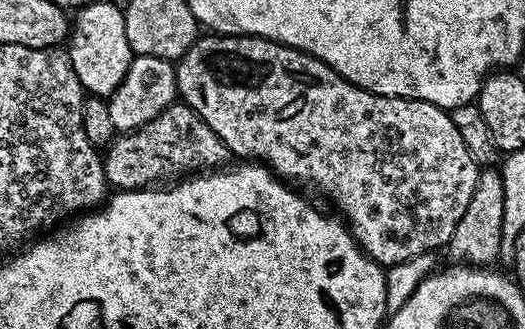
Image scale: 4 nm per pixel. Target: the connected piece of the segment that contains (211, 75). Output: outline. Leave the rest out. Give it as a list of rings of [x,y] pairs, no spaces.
[[[202,34],[190,45],[189,52],[176,60],[175,66],[178,96],[189,104],[189,108],[199,118],[207,121],[207,125],[225,142],[234,156],[241,155],[237,157],[260,161],[282,180],[292,181],[294,184],[314,183],[338,207],[336,210],[347,224],[353,240],[373,262],[381,264],[382,268],[388,269],[397,263],[414,259],[416,255],[432,252],[432,247],[444,248],[455,233],[455,225],[459,225],[459,217],[467,213],[471,193],[475,193],[479,168],[471,153],[467,153],[467,145],[463,145],[463,137],[459,137],[459,129],[455,129],[452,114],[446,108],[436,107],[422,99],[400,99],[394,95],[376,95],[365,91],[346,81],[342,75],[332,71],[315,56],[296,51],[295,48],[275,39],[262,39],[256,35]]]

